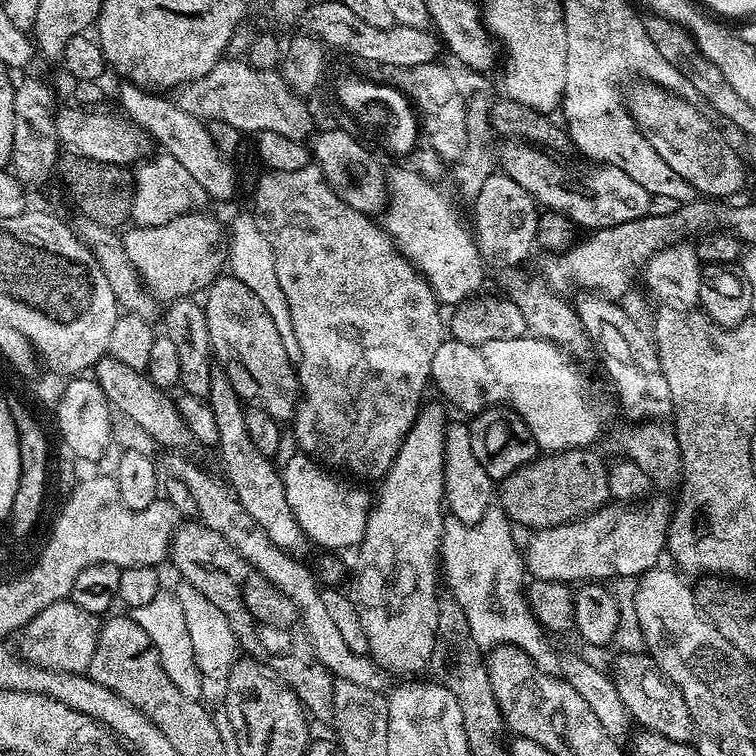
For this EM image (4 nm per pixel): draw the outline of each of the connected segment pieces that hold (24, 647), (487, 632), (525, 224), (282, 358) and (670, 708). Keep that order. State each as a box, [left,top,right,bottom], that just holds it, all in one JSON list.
[[14,598,101,674],[440,506,546,665],[470,172,540,266],[202,274,301,422],[610,651,693,743]]

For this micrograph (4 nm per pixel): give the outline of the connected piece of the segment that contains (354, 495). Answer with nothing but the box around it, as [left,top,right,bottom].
[280,454,374,550]

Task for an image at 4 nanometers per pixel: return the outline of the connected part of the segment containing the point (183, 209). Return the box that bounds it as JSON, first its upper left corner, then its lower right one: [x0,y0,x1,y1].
[130,154,210,228]

